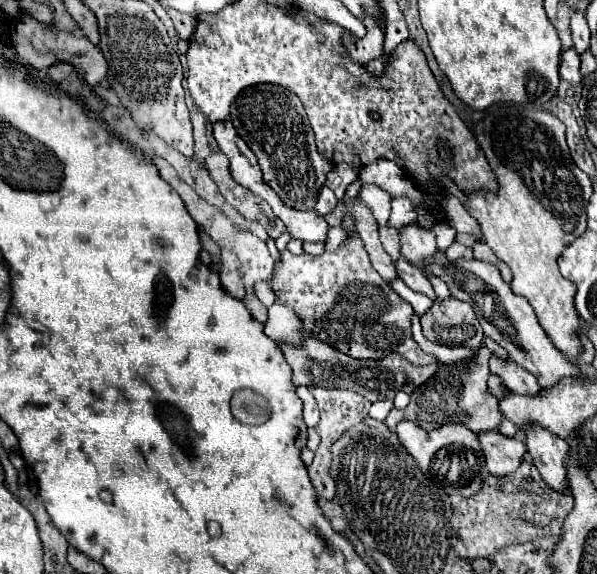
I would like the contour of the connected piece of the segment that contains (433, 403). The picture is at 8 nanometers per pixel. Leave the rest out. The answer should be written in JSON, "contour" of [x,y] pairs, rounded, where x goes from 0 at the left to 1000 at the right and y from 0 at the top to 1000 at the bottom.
{"contour":[[[822,589],[809,592],[809,603],[799,613],[796,634],[772,634],[772,638],[745,638],[735,641],[702,679],[688,686],[688,700],[682,711],[665,714],[658,711],[645,732],[652,746],[662,746],[672,732],[688,732],[698,742],[709,742],[709,749],[725,749],[752,735],[776,735],[792,753],[826,749],[832,746],[836,732],[843,728],[836,718],[836,697],[829,697],[816,683],[816,659],[819,659],[819,638],[816,627],[822,617],[832,617],[839,624],[849,624],[849,610],[843,610],[836,599],[829,599]]]}

